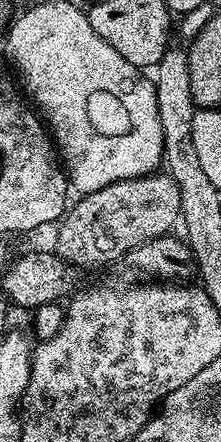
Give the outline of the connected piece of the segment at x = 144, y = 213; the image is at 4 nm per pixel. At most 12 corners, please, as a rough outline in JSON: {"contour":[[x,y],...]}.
{"contour":[[167,172],[108,184],[65,211],[56,253],[106,266],[171,233]]}

